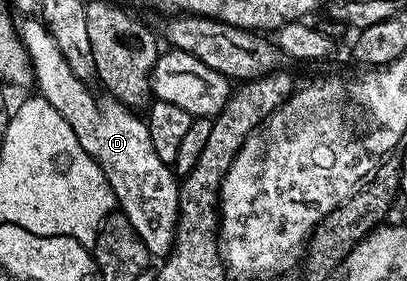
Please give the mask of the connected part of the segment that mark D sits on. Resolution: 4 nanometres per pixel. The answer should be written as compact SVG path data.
M27 17L22 20L23 28L19 27L17 34L22 40L23 46L27 48L27 55L31 59L31 70L33 72L33 83L38 94L43 96L65 121L69 121L69 129L77 133L77 141L81 141L81 149L93 157L93 161L105 173L109 181L111 191L115 195L118 210L137 229L137 237L145 241L145 249L152 257L166 257L175 248L175 228L179 226L179 185L174 170L168 164L153 153L153 141L149 137L146 118L139 119L132 108L126 107L118 99L103 97L98 99L93 92L87 88L88 84L84 80L78 79L69 69L65 57L61 57L61 49L57 49L57 41L47 34L46 26L38 18Z

